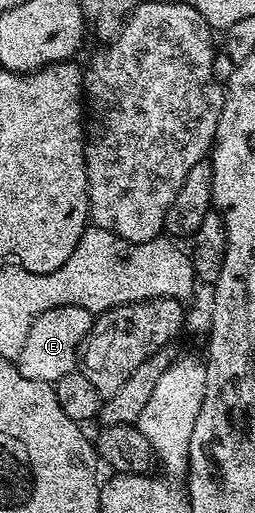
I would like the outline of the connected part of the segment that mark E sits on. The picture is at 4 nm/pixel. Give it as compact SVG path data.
M79 305L46 309L36 323L32 323L32 331L28 331L28 339L24 339L24 351L20 351L16 358L20 375L24 375L24 379L53 383L60 379L60 375L75 372L80 361L80 350L94 325L94 318L95 314Z

